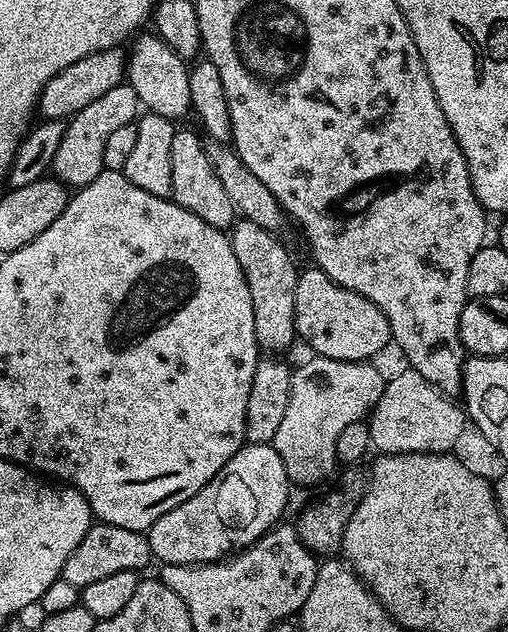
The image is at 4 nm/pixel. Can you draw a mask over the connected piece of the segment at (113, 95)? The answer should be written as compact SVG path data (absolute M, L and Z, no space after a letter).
M124 81L116 85L116 89L108 89L108 93L96 97L92 105L84 105L80 113L71 115L66 123L64 141L60 141L60 149L56 149L56 157L52 168L53 174L66 184L67 188L86 187L104 170L104 148L108 145L108 137L115 129L135 122L140 115L140 104L136 97L136 89Z

